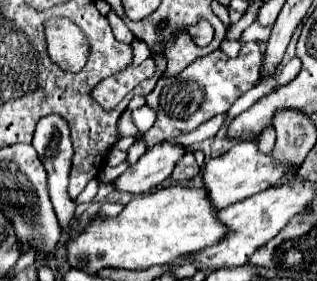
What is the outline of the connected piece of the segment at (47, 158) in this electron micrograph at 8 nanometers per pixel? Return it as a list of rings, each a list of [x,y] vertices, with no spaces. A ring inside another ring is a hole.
[[[48,114],[44,118],[40,118],[40,122],[36,124],[36,132],[34,132],[34,140],[32,146],[36,148],[42,164],[48,170],[48,186],[50,186],[50,200],[54,206],[54,212],[58,216],[58,222],[62,226],[64,232],[70,230],[70,224],[74,220],[74,208],[76,204],[68,198],[66,194],[66,186],[68,186],[68,170],[72,166],[72,142],[70,142],[70,128],[68,122],[58,116],[58,114]]]

